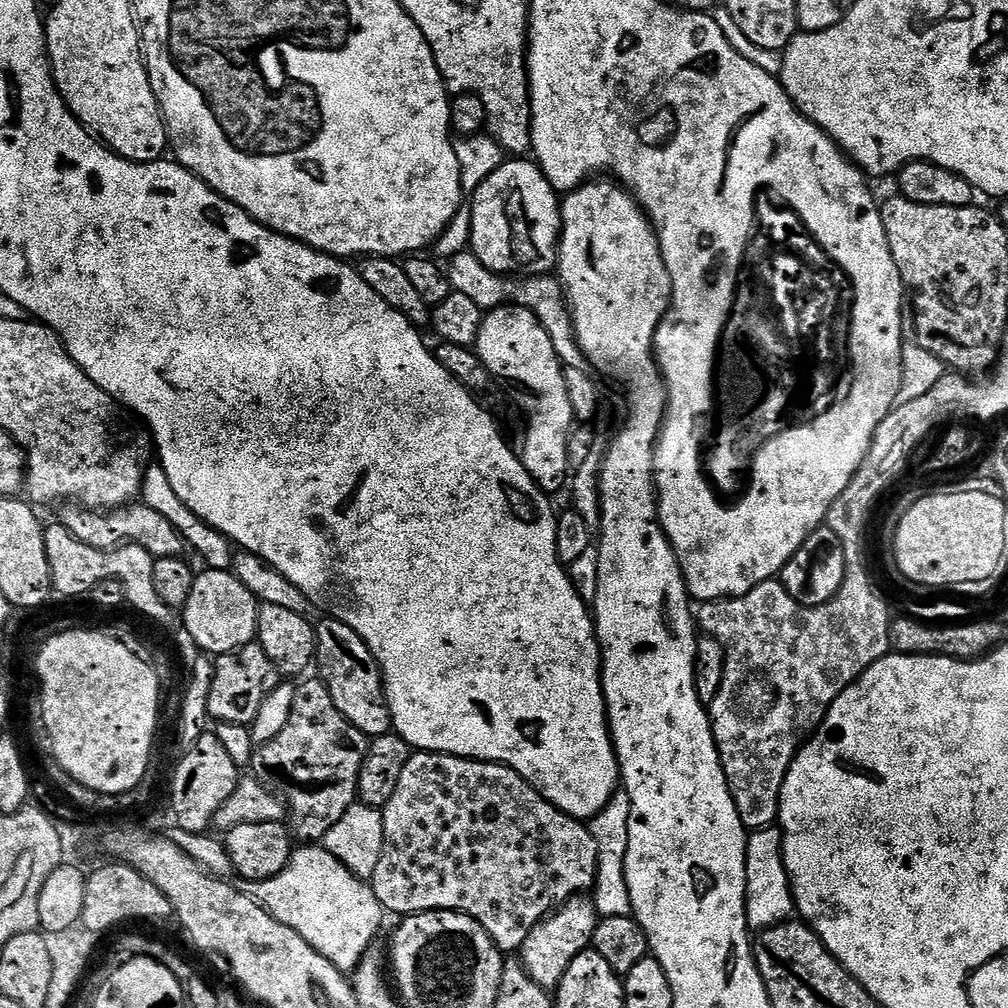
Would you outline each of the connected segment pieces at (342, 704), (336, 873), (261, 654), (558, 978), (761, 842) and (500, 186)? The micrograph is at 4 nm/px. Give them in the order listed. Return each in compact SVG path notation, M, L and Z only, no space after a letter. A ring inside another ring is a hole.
M324 618L321 621L321 624L315 625L316 658L314 664L317 669L320 667L319 679L323 680L330 690L330 698L334 698L334 706L338 706L338 710L342 710L344 717L363 736L375 738L389 735L393 731L392 716L388 712L388 699L384 697L384 674L380 671L374 654L370 654L366 642L362 642L362 638L358 638L358 634L354 634L354 630L350 630L350 626L346 626L341 620Z
M300 846L295 849L290 862L280 873L269 880L250 880L243 885L243 892L250 898L254 898L263 908L274 917L282 926L290 926L322 958L326 958L339 972L351 974L362 962L369 948L377 943L376 935L384 924L386 913L378 898L374 894L371 883L367 880L359 880L354 873L346 870L334 854L330 854L323 846Z
M259 642L247 644L236 652L225 652L215 657L214 678L210 682L210 698L208 699L208 715L213 721L221 724L252 725L258 710L262 710L262 702L281 683L282 674L270 662L266 650L262 650Z
M581 894L564 901L555 911L540 920L538 926L534 926L534 930L530 930L526 942L520 947L518 959L523 964L526 974L530 974L530 978L534 978L538 986L555 990L562 982L562 974L566 974L570 962L574 962L578 954L591 949L594 930L600 919L591 895Z
M779 827L758 828L749 835L746 850L746 914L752 930L773 928L794 916L792 887L784 865L784 833Z
M508 158L504 163L498 166L498 170L494 170L494 174L490 174L490 178L486 178L486 182L482 182L482 186L478 186L478 190L471 193L470 207L472 210L472 243L470 251L476 255L478 262L482 262L482 266L486 266L491 272L498 272L505 276L547 276L555 269L556 253L560 243L560 205L561 197L550 186L550 182L542 174L539 164L528 158Z

